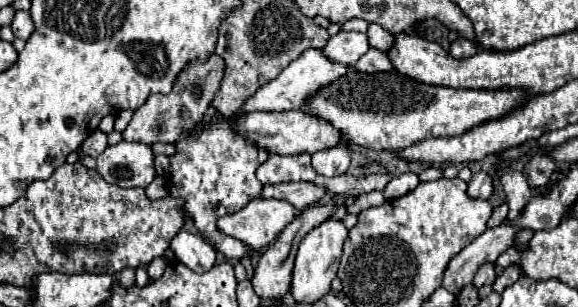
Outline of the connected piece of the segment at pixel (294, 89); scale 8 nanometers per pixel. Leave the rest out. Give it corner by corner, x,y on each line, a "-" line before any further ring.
307,48
297,60
293,60
275,80
259,88
241,108
241,112
255,112
255,110
297,110
303,108
303,102
321,86
327,86
329,82
337,80
339,76
345,76
349,72
347,64
329,60
321,48

